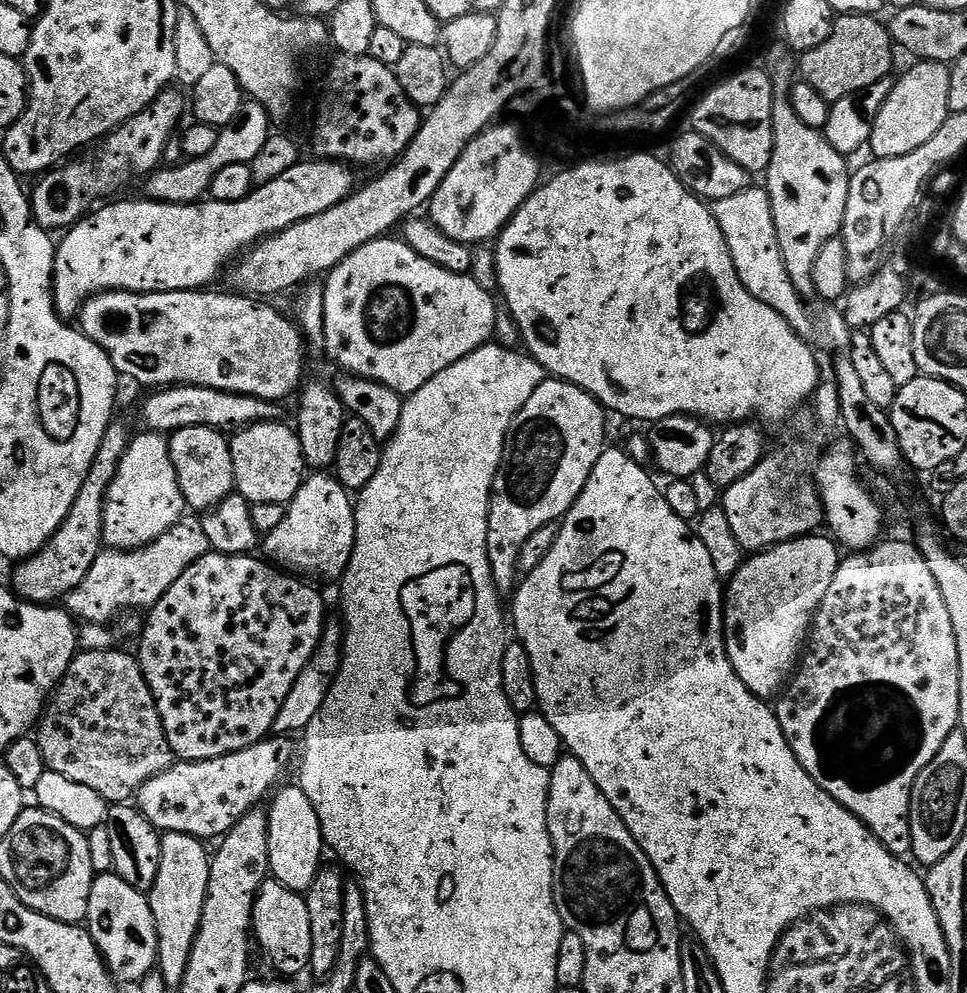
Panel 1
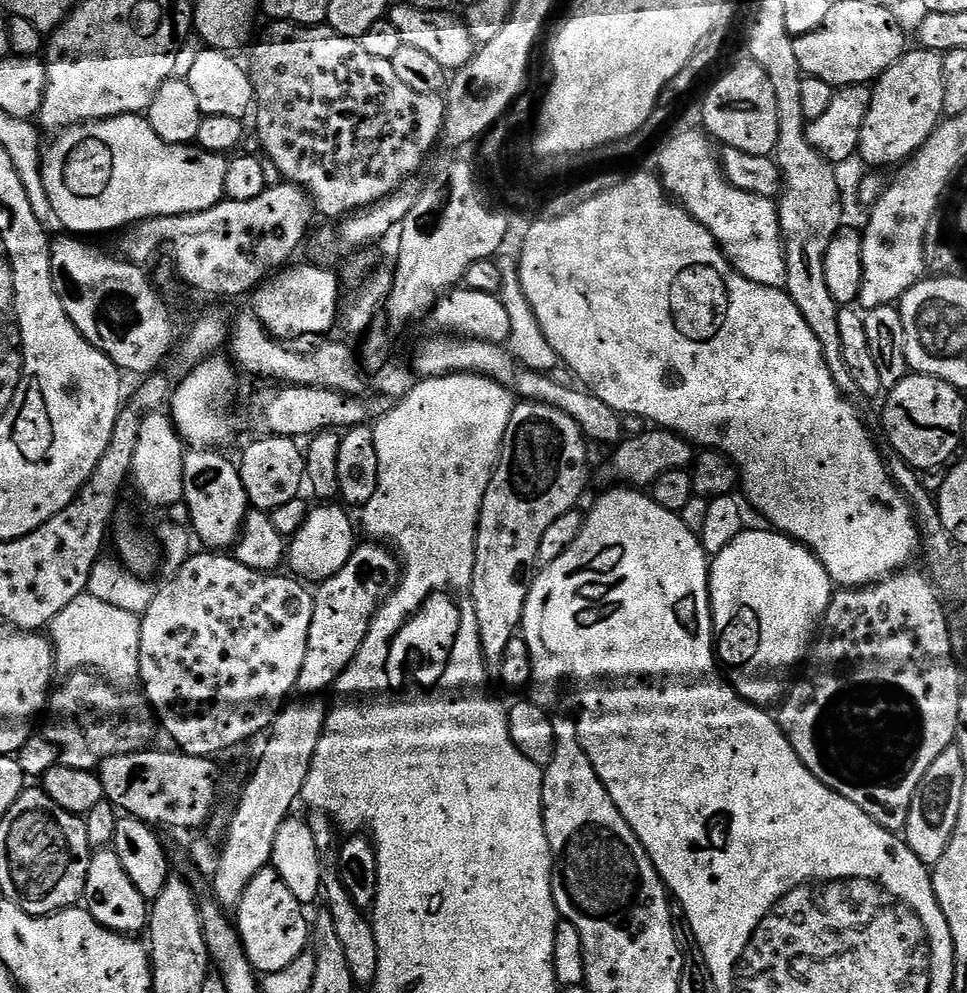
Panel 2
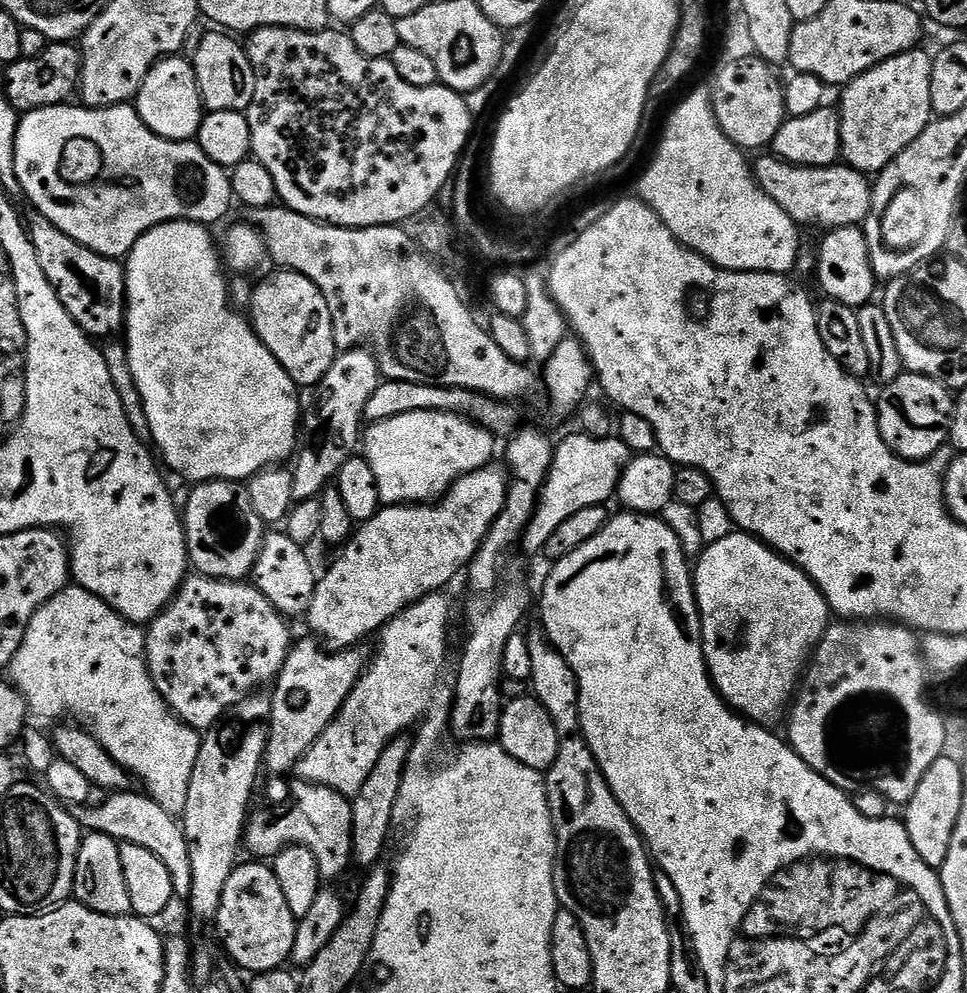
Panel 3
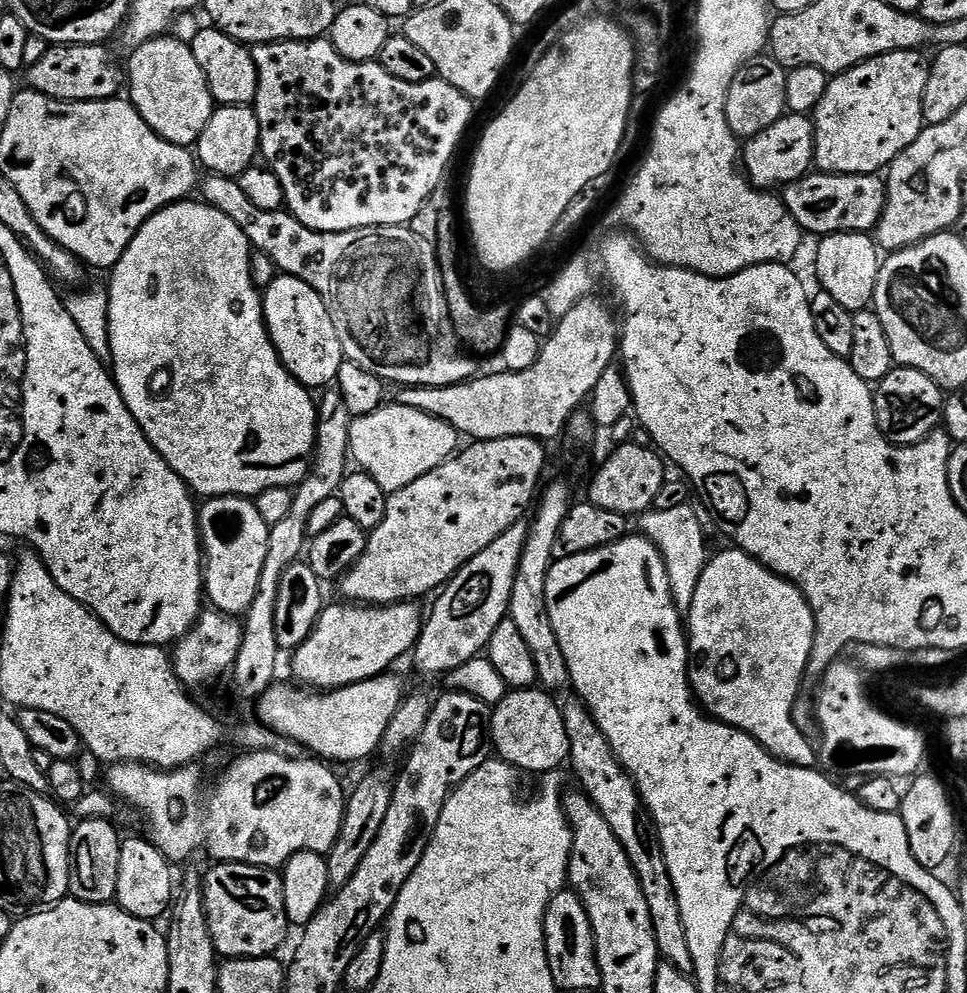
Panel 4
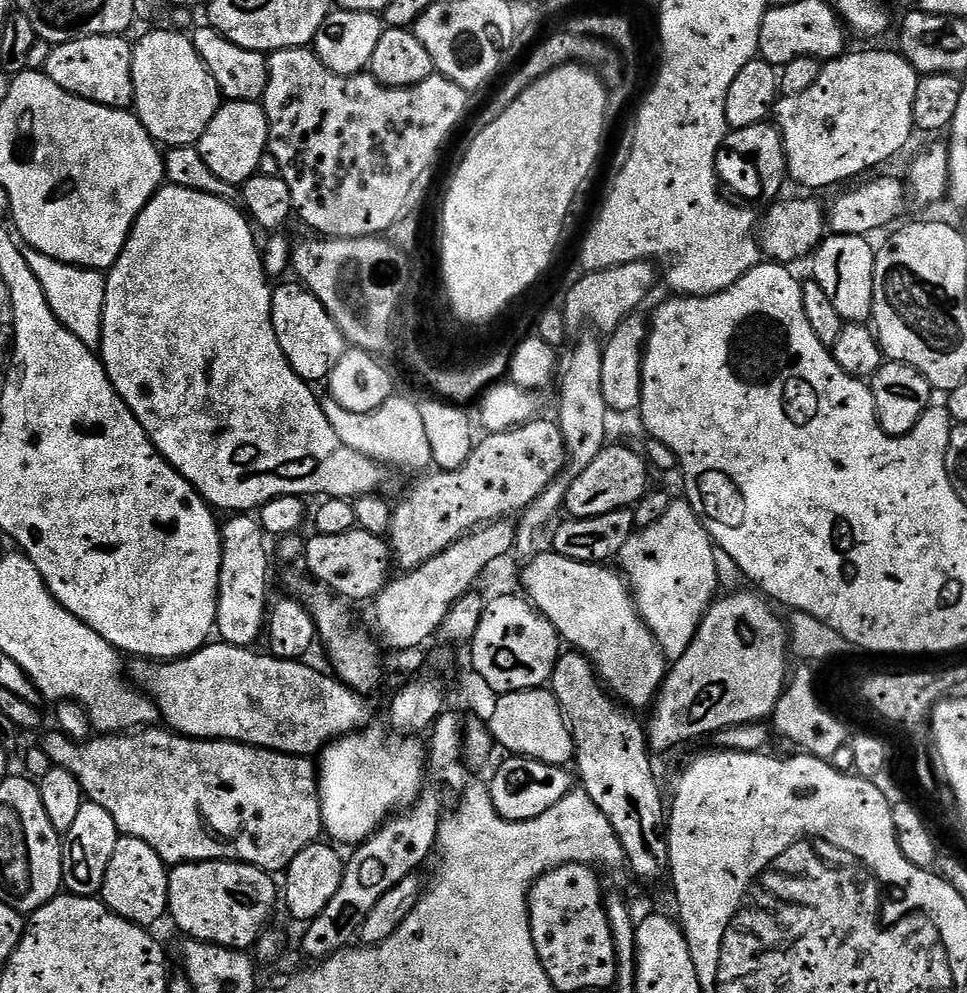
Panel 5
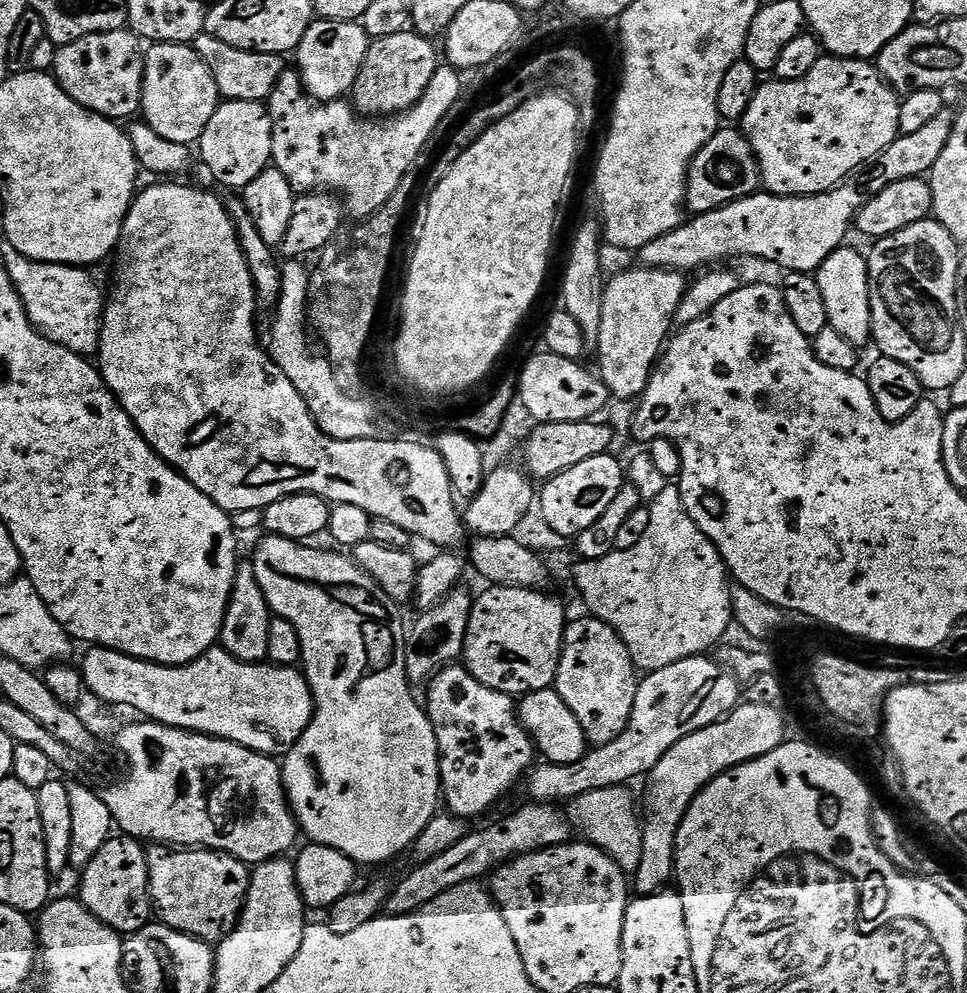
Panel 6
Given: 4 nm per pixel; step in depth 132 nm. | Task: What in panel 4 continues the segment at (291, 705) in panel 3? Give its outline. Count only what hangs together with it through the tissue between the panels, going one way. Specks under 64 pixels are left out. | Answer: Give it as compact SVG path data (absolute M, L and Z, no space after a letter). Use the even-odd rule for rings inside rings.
M355 602L340 604L329 603L323 608L310 638L291 653L292 672L297 676L296 680L309 689L329 690L348 687L352 683L374 679L375 676L387 673L393 667L391 664L395 660L402 659L407 652L409 655L415 649L416 640L420 637L422 612L420 616L415 603L405 602L383 606L365 606Z

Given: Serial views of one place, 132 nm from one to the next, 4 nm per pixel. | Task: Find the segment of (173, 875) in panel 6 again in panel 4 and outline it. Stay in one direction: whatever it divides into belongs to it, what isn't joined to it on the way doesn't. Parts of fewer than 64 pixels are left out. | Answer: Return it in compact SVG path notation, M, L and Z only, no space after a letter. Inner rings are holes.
M216 862L211 866L204 876L204 909L217 953L234 960L279 953L290 931L281 873L231 862Z

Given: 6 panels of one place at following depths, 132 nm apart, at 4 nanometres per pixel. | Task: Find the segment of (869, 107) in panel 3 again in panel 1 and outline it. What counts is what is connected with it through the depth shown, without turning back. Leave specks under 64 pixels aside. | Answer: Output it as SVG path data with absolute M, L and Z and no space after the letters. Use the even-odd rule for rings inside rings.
M921 60L913 63L913 68L908 68L897 79L890 90L890 98L882 106L878 118L874 122L870 152L876 158L898 158L902 154L910 154L910 150L918 150L925 142L930 142L938 130L942 130L942 122L949 118L950 106L950 68L949 65L939 64L933 60Z

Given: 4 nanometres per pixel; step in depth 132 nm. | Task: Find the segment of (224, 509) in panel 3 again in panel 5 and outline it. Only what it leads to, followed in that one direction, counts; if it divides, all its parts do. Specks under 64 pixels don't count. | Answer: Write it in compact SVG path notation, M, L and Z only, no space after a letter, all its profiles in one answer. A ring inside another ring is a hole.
M232 514L227 517L228 521L223 521L220 529L220 545L222 546L222 570L220 571L220 581L218 582L218 602L216 603L216 627L214 629L215 635L219 637L221 641L229 644L230 646L249 648L253 647L256 639L263 637L266 632L266 621L270 611L270 599L268 600L268 556L270 560L270 544L266 539L266 533L262 525L260 525L259 519L252 514Z

